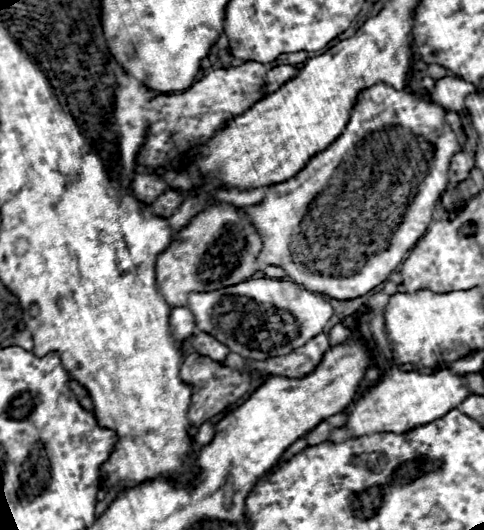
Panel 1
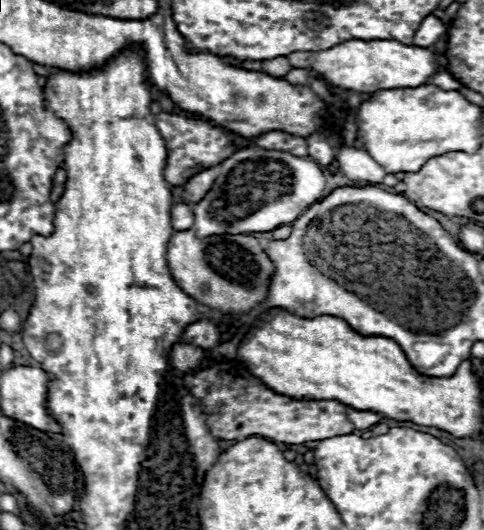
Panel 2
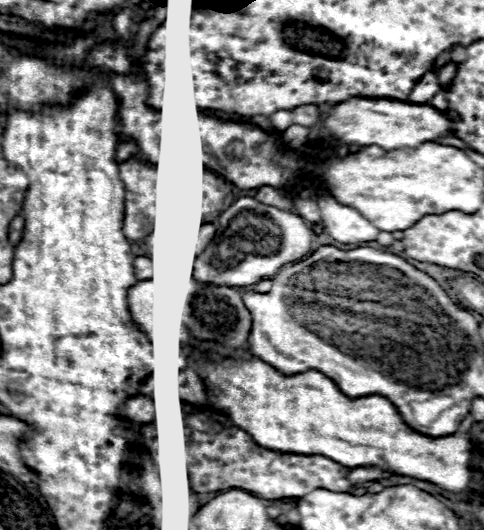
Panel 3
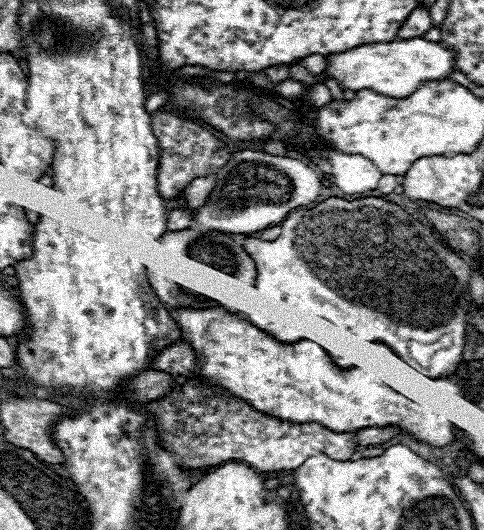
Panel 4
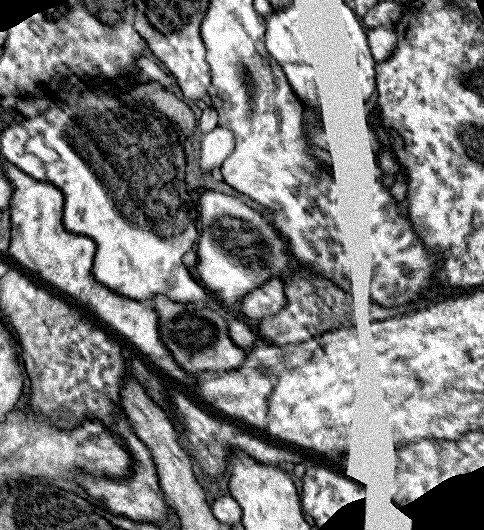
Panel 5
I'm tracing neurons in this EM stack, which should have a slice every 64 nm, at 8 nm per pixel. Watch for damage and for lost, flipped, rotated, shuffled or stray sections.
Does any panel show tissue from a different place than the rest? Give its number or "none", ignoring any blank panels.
none

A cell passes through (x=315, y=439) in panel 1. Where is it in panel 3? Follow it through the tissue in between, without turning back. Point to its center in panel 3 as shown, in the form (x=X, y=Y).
(x=282, y=120)

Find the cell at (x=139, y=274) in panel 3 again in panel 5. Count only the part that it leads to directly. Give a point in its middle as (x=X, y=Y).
(x=240, y=333)

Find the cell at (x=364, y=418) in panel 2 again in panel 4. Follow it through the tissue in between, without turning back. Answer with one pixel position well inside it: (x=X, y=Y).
(x=377, y=436)

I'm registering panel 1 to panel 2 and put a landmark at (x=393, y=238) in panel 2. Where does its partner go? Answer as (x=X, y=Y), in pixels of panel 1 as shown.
(x=376, y=230)

